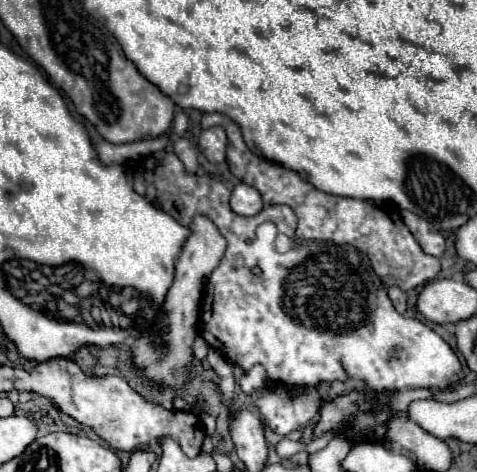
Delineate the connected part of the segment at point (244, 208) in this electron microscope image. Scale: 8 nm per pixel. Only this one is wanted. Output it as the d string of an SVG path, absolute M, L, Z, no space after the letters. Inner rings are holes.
M237 184L231 194L231 208L239 216L255 216L261 212L261 194L247 184Z

